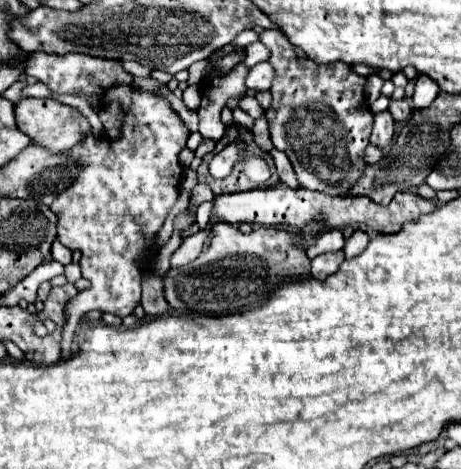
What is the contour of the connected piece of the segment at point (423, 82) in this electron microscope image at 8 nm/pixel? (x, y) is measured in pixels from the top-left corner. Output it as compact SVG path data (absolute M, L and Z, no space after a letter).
M418 75L416 77L416 89L414 89L414 95L412 95L414 107L416 109L430 107L430 103L436 99L438 93L440 93L438 85L428 75Z

